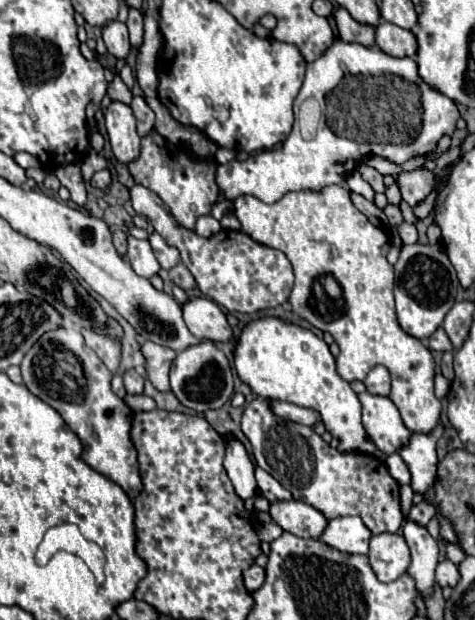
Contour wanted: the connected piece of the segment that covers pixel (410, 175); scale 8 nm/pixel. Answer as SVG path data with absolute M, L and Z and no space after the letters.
M417 167L415 171L399 173L395 181L399 185L403 201L407 201L411 207L415 207L417 203L421 203L435 189L437 175L431 169Z

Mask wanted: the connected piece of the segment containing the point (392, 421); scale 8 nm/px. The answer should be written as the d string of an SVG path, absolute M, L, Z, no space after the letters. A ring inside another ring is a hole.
M367 391L359 395L359 401L363 405L363 425L369 437L385 455L395 453L411 435L401 421L399 409L389 397L377 397Z

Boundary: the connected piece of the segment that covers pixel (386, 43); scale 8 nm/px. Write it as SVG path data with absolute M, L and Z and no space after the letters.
M381 23L375 31L375 45L393 57L415 57L417 39L411 31L401 29L393 23Z

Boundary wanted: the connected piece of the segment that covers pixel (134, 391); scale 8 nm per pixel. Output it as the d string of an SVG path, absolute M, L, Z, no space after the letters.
M129 369L125 375L123 375L123 383L125 383L125 389L129 395L141 395L143 393L143 383L145 379L135 371L135 369Z

